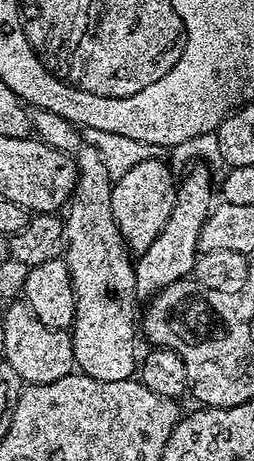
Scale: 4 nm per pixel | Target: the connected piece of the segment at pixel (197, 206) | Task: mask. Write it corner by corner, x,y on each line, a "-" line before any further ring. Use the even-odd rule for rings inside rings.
201,163
195,164
182,179
180,176
177,183
175,209
171,209
171,217
167,217
167,223
163,225
163,229
155,237
155,241
151,241
151,245
136,256
138,296
152,297
167,285
186,278
192,272
199,254
197,241
201,225
209,216
215,203
215,183
212,183
212,179
212,173

